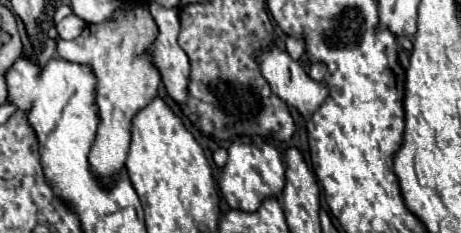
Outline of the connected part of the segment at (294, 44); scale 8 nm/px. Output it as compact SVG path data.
M289 36L287 42L287 52L291 54L293 60L299 60L303 54L305 54L305 38L297 38L297 36Z

